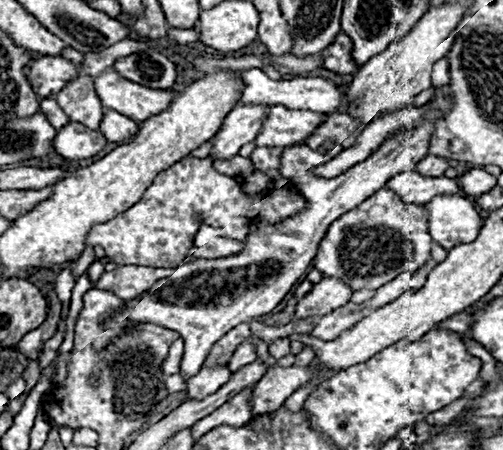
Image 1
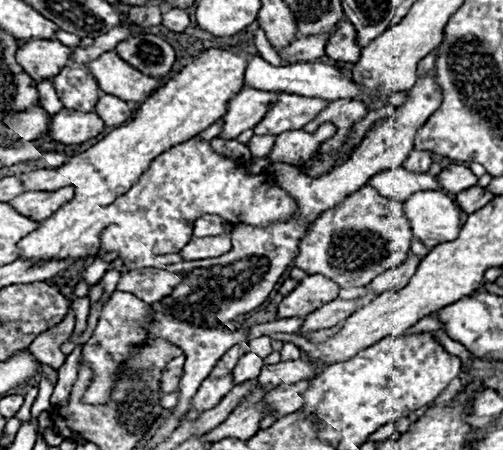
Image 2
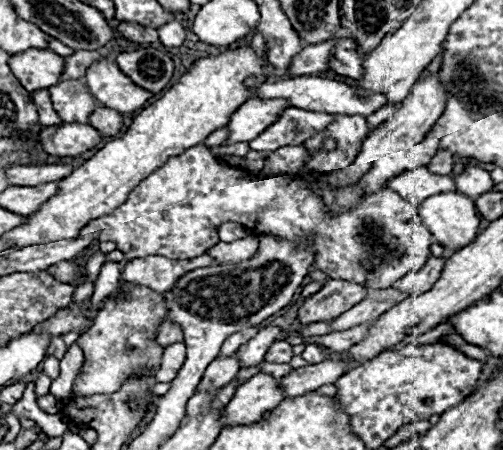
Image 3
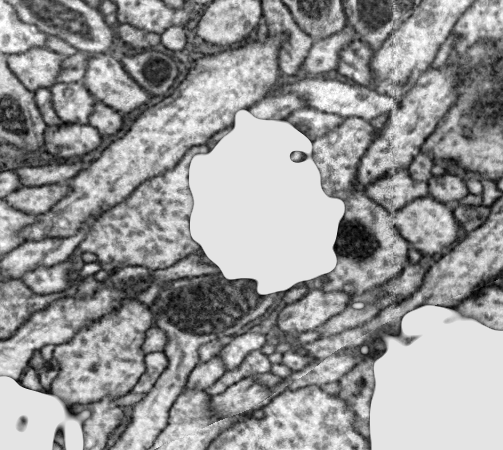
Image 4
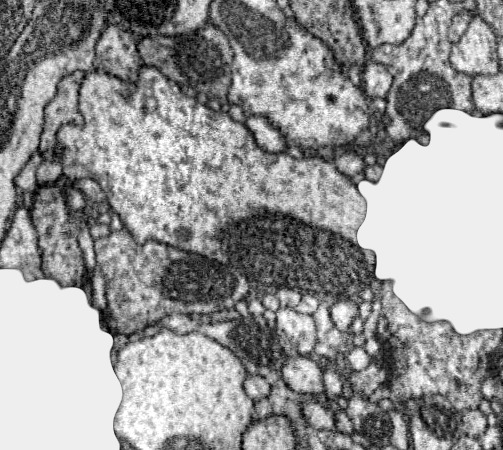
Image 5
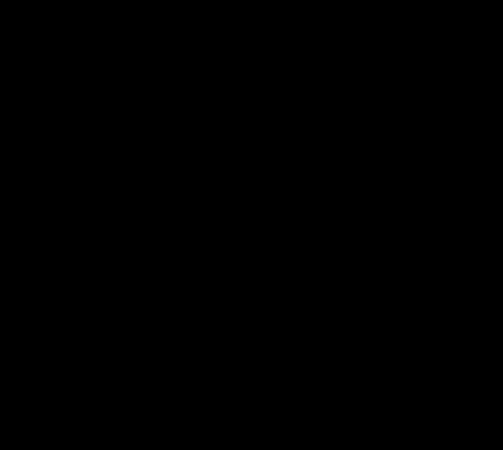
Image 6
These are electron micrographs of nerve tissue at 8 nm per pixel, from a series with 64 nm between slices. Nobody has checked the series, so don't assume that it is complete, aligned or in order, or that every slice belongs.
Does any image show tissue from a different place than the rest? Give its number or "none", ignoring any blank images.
5

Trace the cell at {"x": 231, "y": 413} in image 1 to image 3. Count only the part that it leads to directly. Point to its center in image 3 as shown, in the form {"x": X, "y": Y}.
{"x": 261, "y": 393}

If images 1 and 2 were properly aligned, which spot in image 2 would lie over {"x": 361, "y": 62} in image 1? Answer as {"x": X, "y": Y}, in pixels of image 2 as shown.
{"x": 358, "y": 47}

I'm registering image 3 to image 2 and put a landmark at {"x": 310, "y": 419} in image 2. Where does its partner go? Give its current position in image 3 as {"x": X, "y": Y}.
{"x": 312, "y": 407}

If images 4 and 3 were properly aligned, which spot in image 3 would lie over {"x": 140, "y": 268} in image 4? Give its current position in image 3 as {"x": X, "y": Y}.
{"x": 161, "y": 259}

